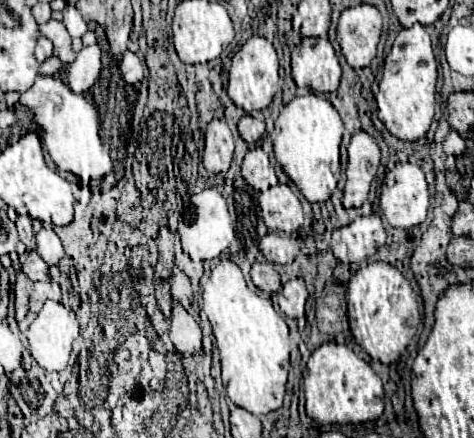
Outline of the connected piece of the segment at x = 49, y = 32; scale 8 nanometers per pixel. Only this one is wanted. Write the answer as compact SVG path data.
M49 20L47 24L39 26L39 32L53 42L53 48L55 48L53 54L57 58L69 58L69 60L63 60L63 64L71 64L75 60L75 52L71 48L71 36L69 36L69 32L67 32L63 22Z

